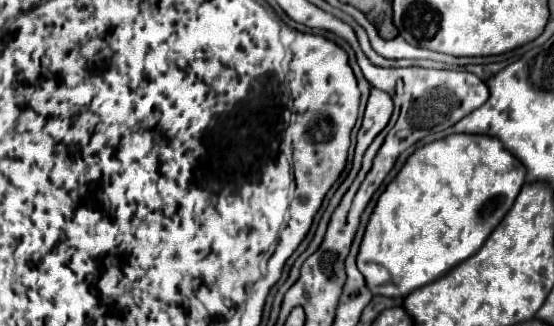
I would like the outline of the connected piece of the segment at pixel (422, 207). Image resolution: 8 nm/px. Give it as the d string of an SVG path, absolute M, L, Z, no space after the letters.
M453 134L417 148L399 174L387 184L369 216L357 254L357 268L365 278L365 286L377 296L405 298L413 290L435 282L483 246L487 236L513 206L523 182L523 166L489 136Z

